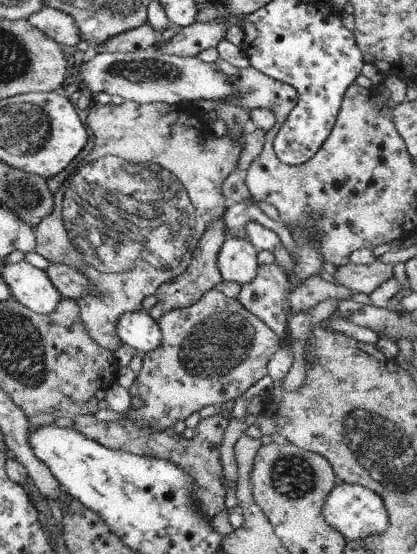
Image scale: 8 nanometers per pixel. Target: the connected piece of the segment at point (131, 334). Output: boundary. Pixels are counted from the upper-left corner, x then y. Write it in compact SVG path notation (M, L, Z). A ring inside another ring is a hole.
M144 310L120 314L116 320L116 334L121 344L136 350L140 356L158 349L161 340L156 321Z

